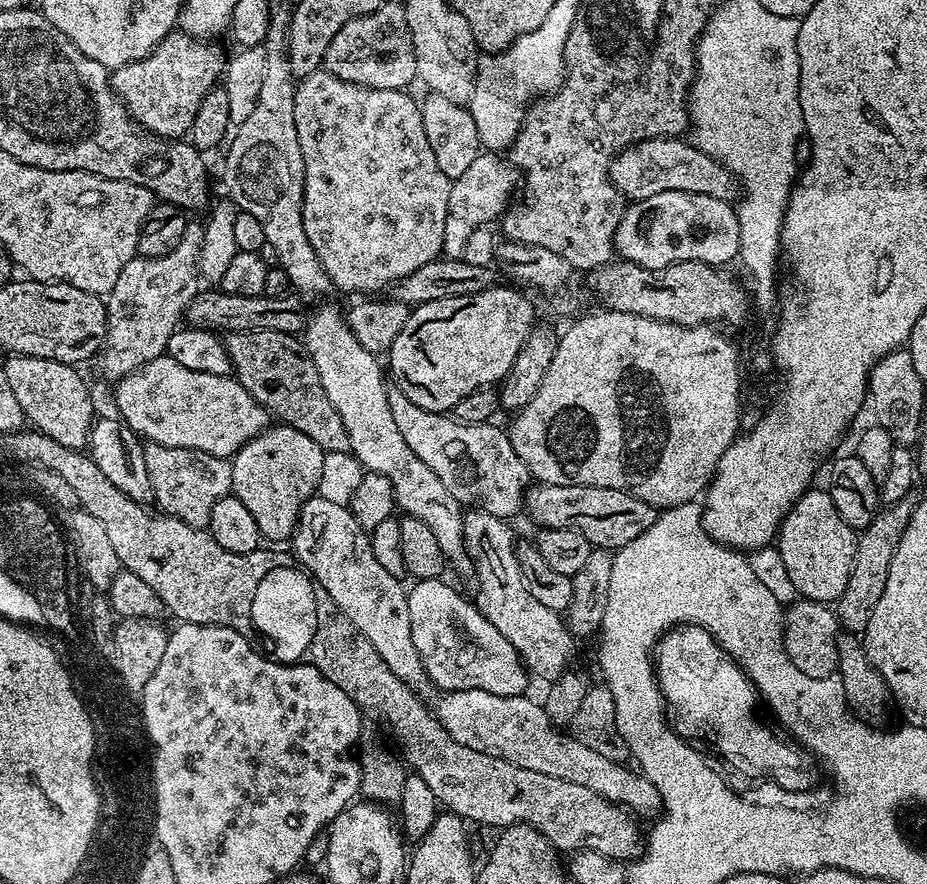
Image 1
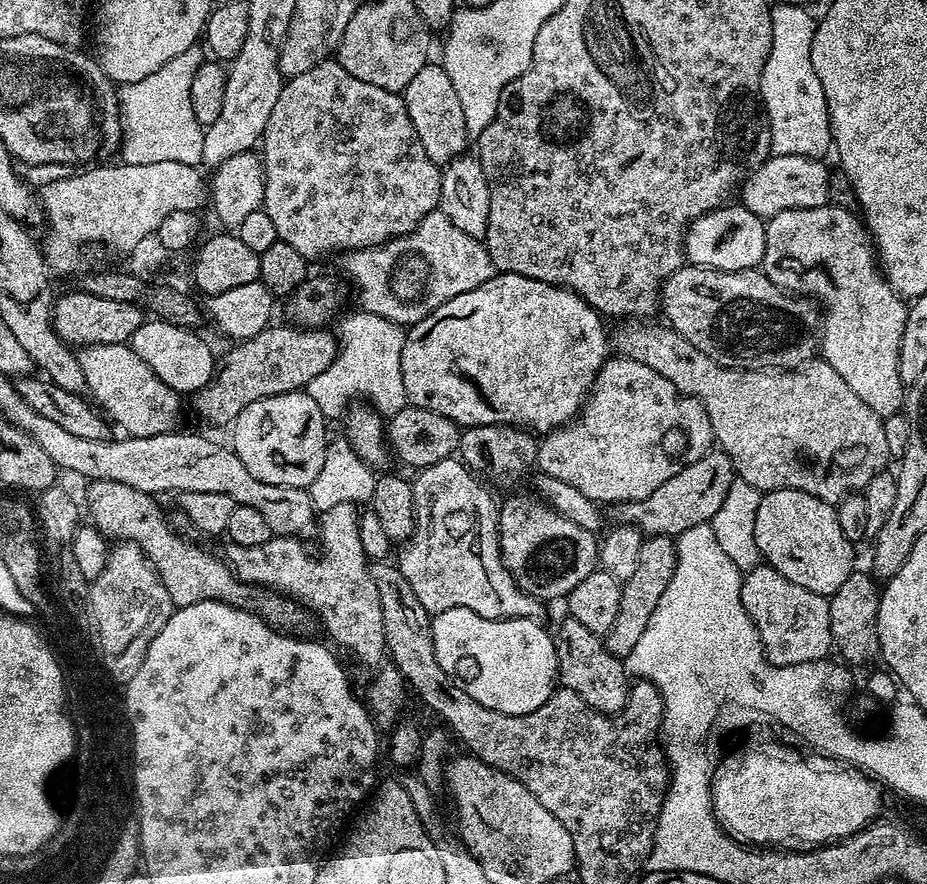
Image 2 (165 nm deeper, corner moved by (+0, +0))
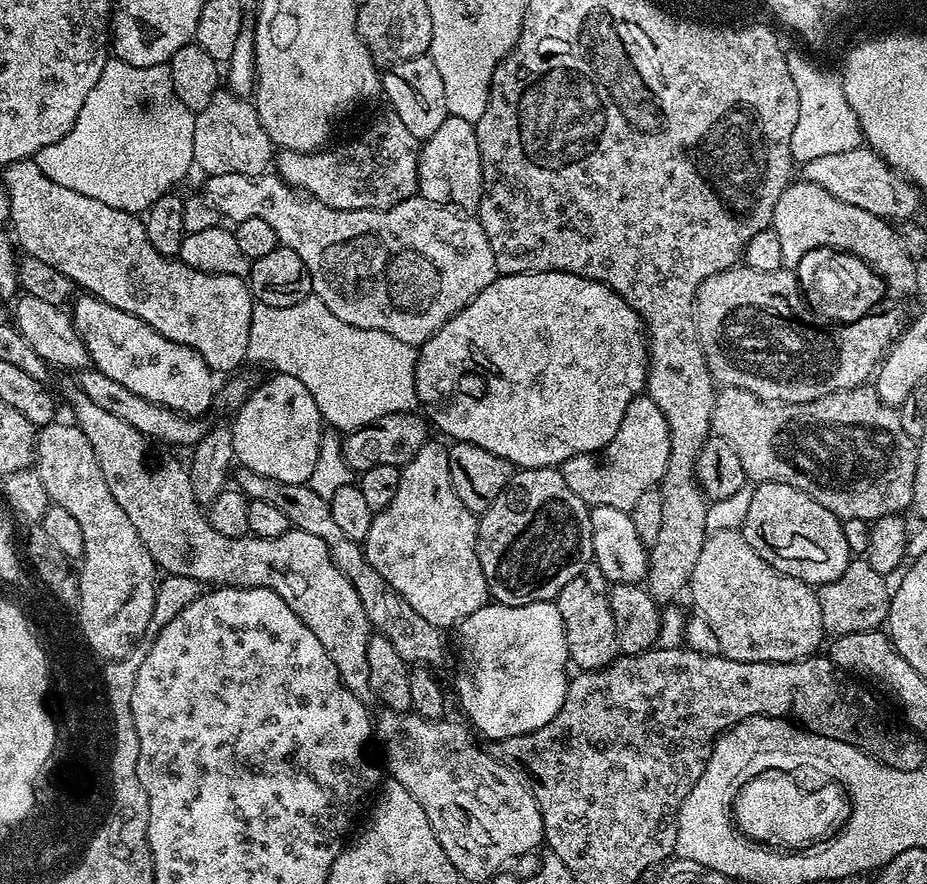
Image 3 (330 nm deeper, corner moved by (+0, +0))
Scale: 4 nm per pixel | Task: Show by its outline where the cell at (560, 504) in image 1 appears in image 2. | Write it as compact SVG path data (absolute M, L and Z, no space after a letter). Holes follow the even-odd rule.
M709 450L705 456L698 458L698 462L690 462L674 478L662 482L654 494L645 500L634 502L618 502L611 505L613 521L616 524L630 524L639 528L645 537L649 536L680 536L690 526L709 523L714 514L718 514L718 506L726 499L726 490L730 490L734 473L732 459L719 450Z

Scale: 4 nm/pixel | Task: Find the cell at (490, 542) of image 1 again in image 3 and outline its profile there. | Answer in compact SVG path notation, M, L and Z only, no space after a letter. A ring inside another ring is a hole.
M427 442L414 454L412 461L400 468L394 499L390 506L373 515L370 534L366 534L362 547L370 566L374 566L374 570L378 570L378 574L382 574L382 578L386 578L386 582L390 582L390 586L394 586L394 590L398 590L398 594L402 594L402 598L426 618L426 622L448 630L490 600L486 574L482 574L482 562L478 562L476 553L477 523L477 513L463 505L451 484L448 448Z

